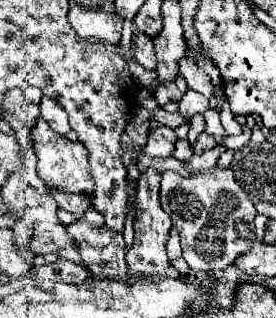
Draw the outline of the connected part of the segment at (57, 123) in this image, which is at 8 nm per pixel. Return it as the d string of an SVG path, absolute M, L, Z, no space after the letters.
M44 96L44 98L42 98L42 104L40 104L40 114L42 114L42 118L52 126L54 132L66 134L66 132L70 130L68 114L64 112L64 108L60 108L60 104L56 104L56 100Z

